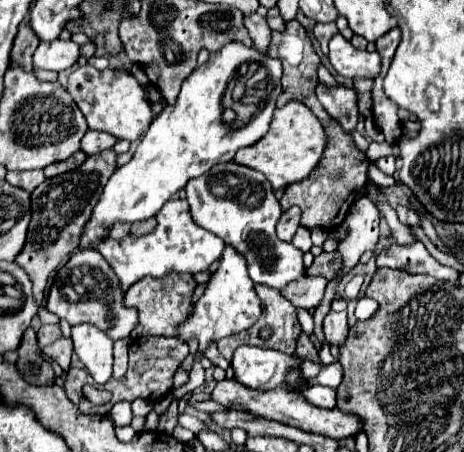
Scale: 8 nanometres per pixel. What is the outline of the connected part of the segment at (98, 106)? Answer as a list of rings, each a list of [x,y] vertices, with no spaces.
[[[91,64],[79,66],[75,72],[69,74],[69,84],[67,90],[79,110],[83,112],[89,128],[93,130],[103,130],[119,140],[137,140],[151,124],[153,112],[149,102],[145,100],[143,86],[133,78],[133,74],[119,70],[119,68],[105,68],[97,70]]]

